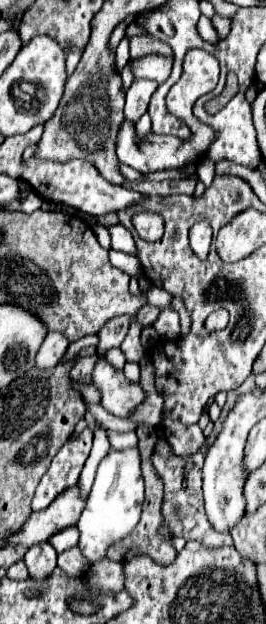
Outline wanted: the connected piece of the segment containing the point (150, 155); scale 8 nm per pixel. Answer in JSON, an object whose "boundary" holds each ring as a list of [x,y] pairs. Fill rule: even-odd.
{"boundary":[[[194,114],[188,118],[188,128],[192,130],[192,136],[188,140],[180,140],[180,138],[174,138],[174,136],[160,136],[160,134],[154,134],[154,132],[148,132],[146,138],[138,138],[136,136],[136,128],[134,128],[134,122],[126,120],[120,128],[120,140],[118,140],[118,160],[122,164],[128,164],[130,168],[142,172],[142,174],[150,174],[150,172],[158,172],[158,170],[168,170],[168,168],[184,168],[188,164],[198,164],[210,144],[214,142],[214,130],[204,124],[204,122],[198,122],[194,118]]]}

